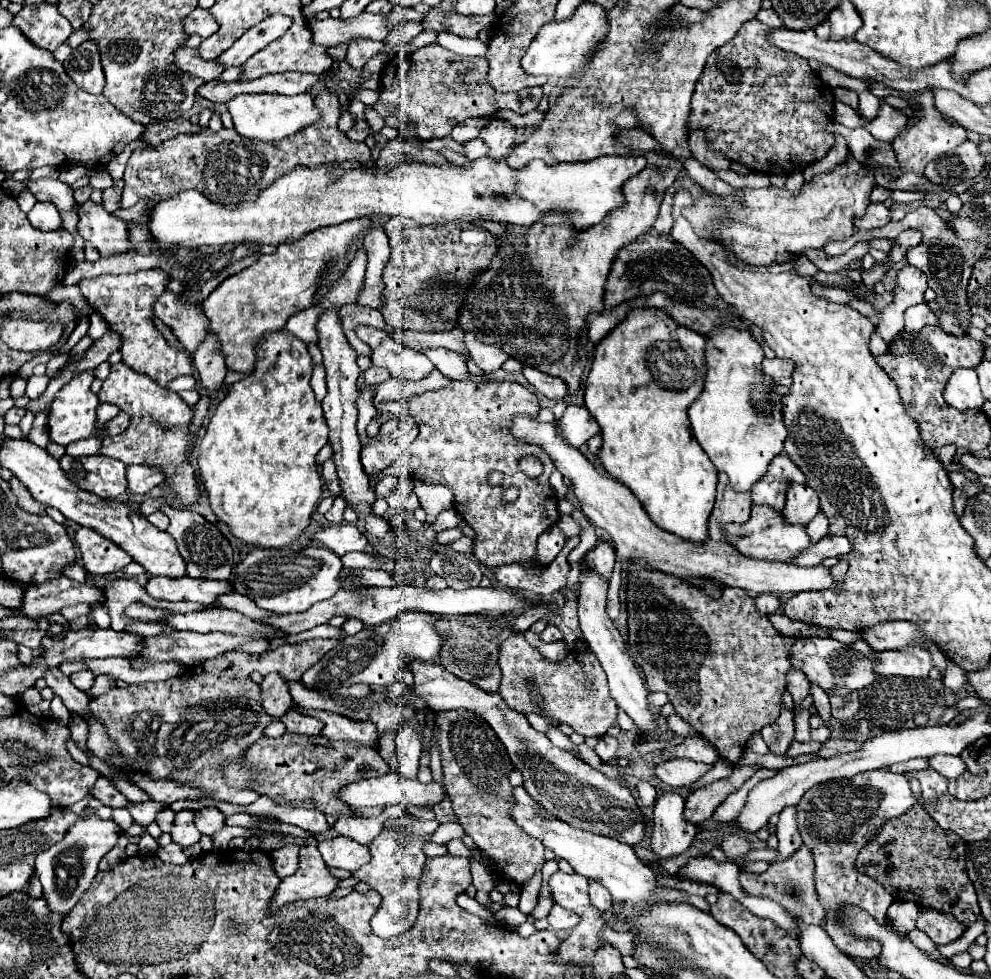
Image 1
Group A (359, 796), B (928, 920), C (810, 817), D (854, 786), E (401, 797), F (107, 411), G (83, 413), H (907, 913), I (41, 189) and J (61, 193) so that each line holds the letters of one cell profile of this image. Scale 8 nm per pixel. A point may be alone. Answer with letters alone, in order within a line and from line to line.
A E
B
C D
F
G
H
I J

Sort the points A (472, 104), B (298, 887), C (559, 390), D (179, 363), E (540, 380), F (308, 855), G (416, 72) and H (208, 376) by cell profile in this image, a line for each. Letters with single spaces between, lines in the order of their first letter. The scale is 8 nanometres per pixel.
A G
B F
C E
D
H

